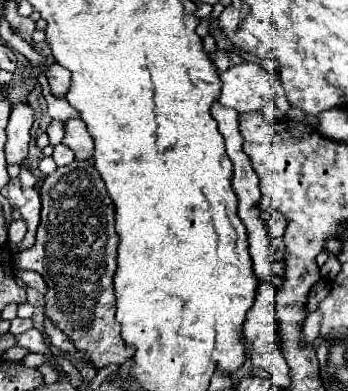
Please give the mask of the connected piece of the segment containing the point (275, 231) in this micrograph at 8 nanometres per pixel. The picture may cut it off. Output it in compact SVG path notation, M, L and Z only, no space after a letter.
M271 213L269 219L265 217L265 223L267 223L267 233L271 235L271 239L275 239L275 237L281 237L283 235L285 225L287 225L287 219L281 213Z

